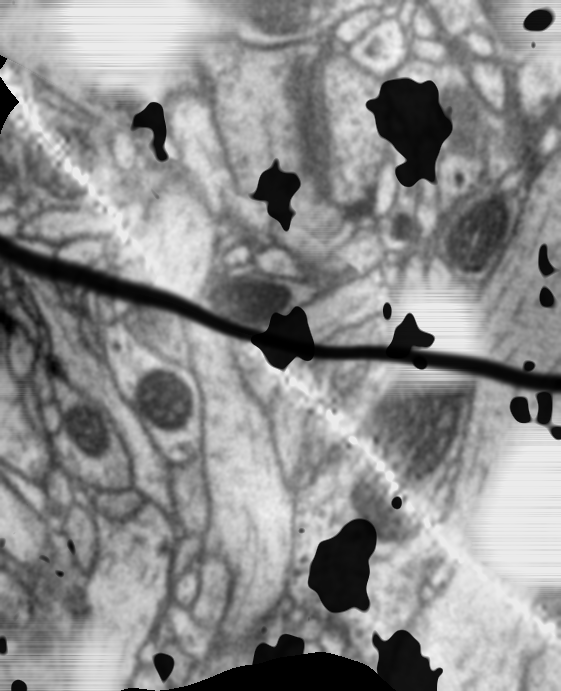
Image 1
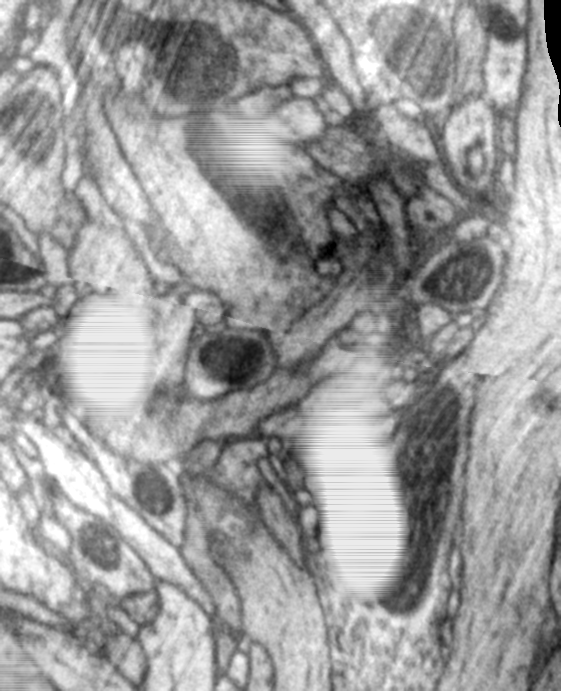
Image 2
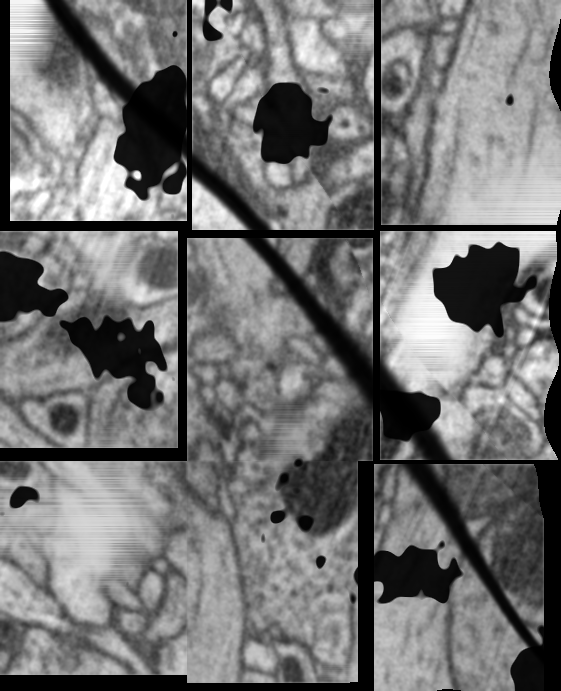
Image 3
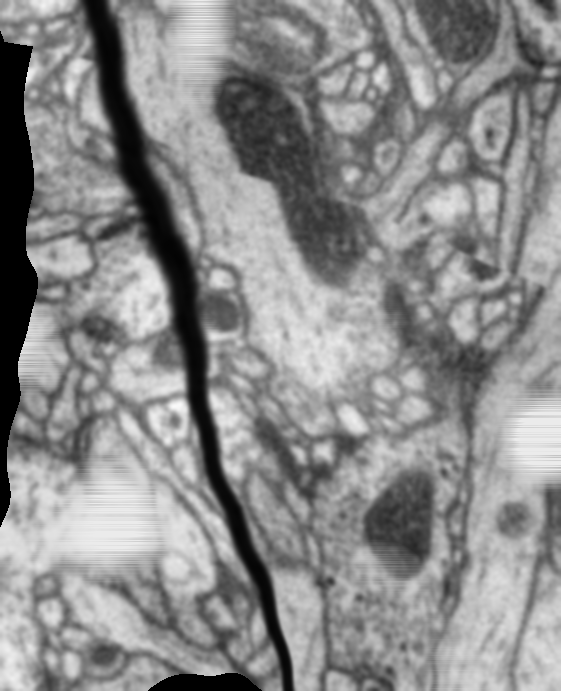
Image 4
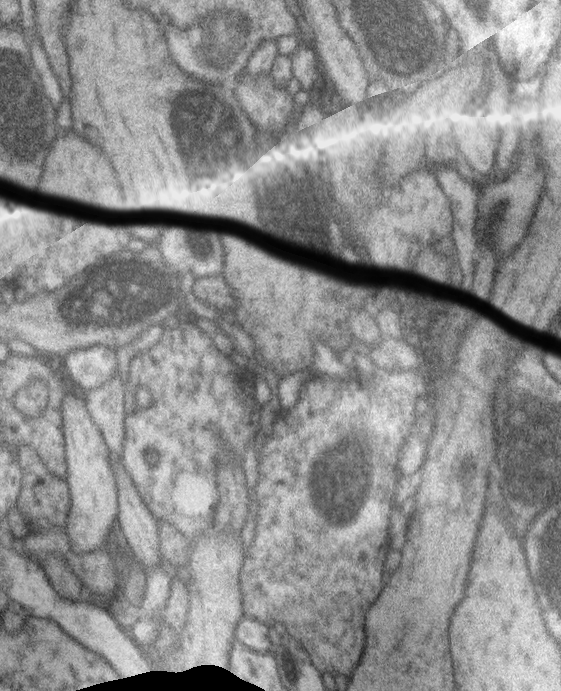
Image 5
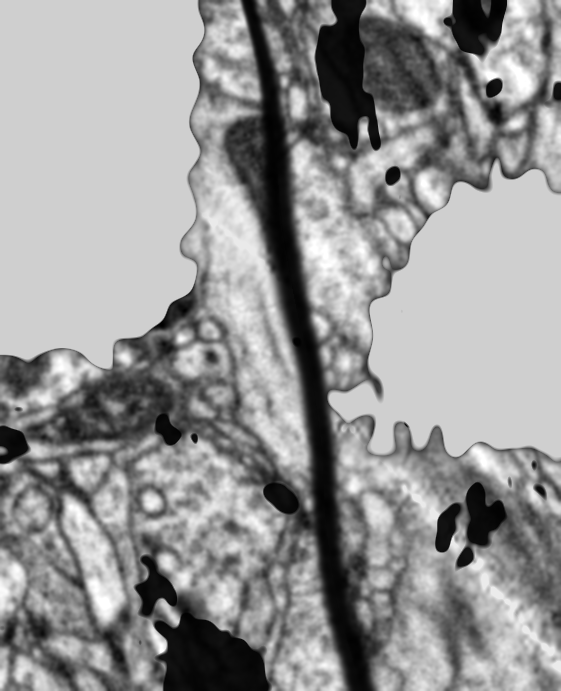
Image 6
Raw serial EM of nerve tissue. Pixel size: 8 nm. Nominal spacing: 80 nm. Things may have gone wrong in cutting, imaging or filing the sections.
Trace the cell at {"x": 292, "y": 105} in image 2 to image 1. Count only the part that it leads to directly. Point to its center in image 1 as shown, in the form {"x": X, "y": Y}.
{"x": 384, "y": 49}

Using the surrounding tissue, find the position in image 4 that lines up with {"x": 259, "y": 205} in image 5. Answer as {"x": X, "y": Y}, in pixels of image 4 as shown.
{"x": 292, "y": 225}

